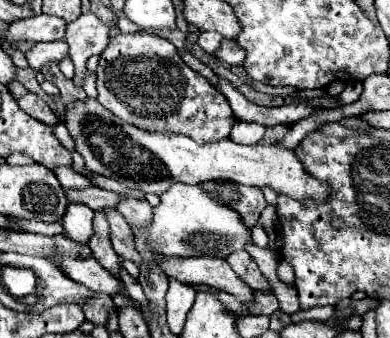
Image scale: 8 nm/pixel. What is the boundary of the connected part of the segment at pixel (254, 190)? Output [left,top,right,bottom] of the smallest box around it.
[199,180,267,230]

